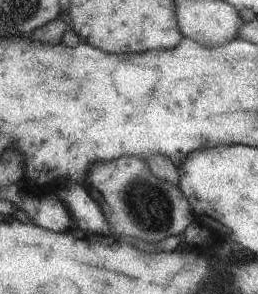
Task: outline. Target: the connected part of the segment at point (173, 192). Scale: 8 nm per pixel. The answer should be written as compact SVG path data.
M117 157L94 163L89 167L83 186L105 213L110 233L120 237L158 243L168 235L180 235L190 222L195 221L189 201L182 195L180 188L158 179L145 160L139 157Z

